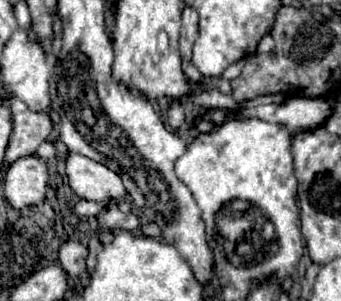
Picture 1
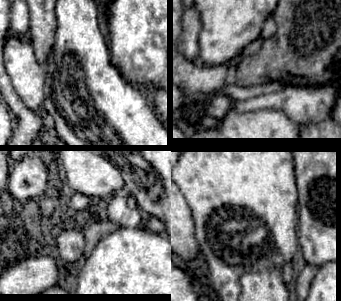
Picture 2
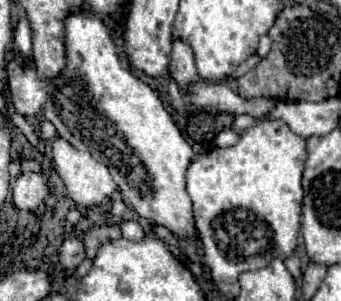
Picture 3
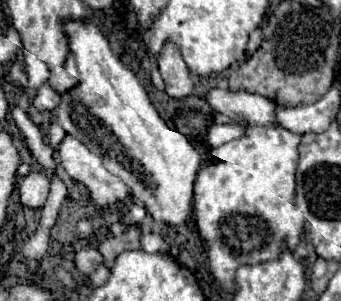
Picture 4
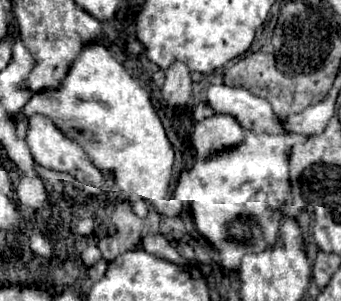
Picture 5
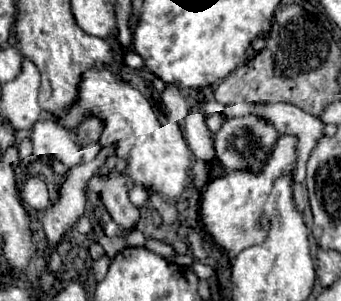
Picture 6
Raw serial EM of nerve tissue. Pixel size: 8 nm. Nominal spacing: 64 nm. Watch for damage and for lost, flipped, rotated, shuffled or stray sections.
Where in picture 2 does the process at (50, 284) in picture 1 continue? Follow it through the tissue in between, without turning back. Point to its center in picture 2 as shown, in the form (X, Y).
(32, 277)

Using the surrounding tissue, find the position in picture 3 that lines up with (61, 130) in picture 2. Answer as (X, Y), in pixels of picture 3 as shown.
(65, 135)

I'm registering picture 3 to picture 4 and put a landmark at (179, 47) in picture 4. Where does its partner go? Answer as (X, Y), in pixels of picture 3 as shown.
(189, 54)

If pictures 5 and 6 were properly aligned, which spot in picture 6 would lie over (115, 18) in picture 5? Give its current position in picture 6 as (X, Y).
(111, 32)

